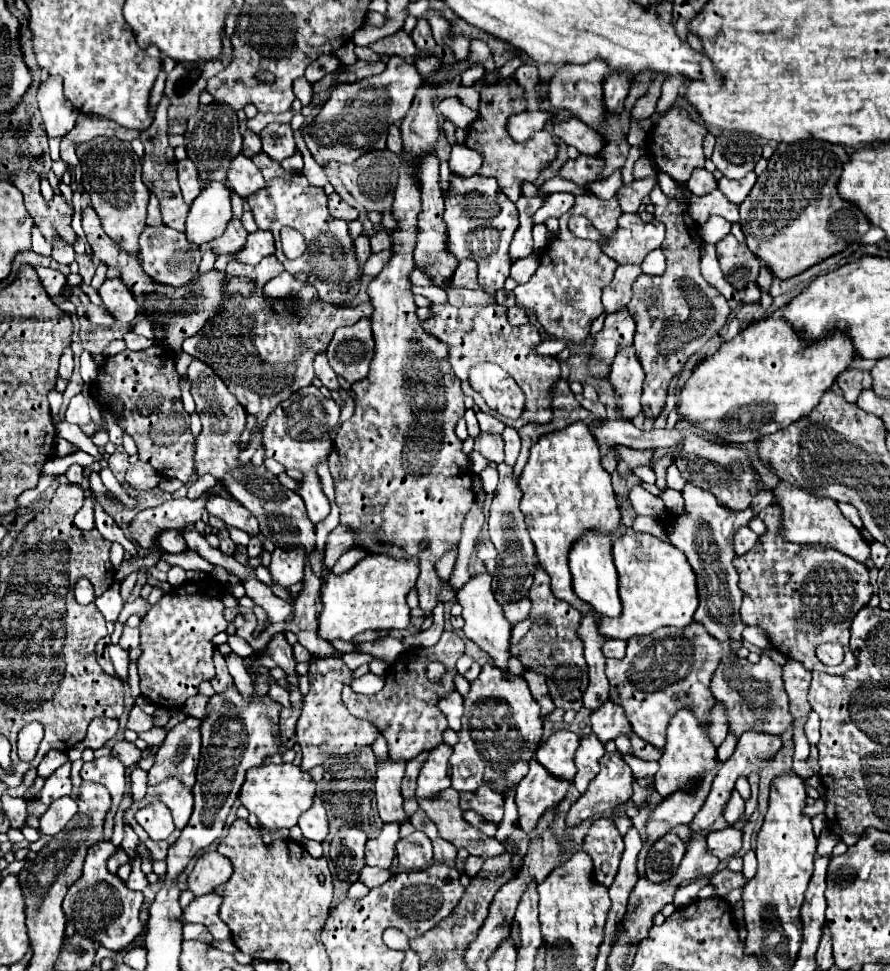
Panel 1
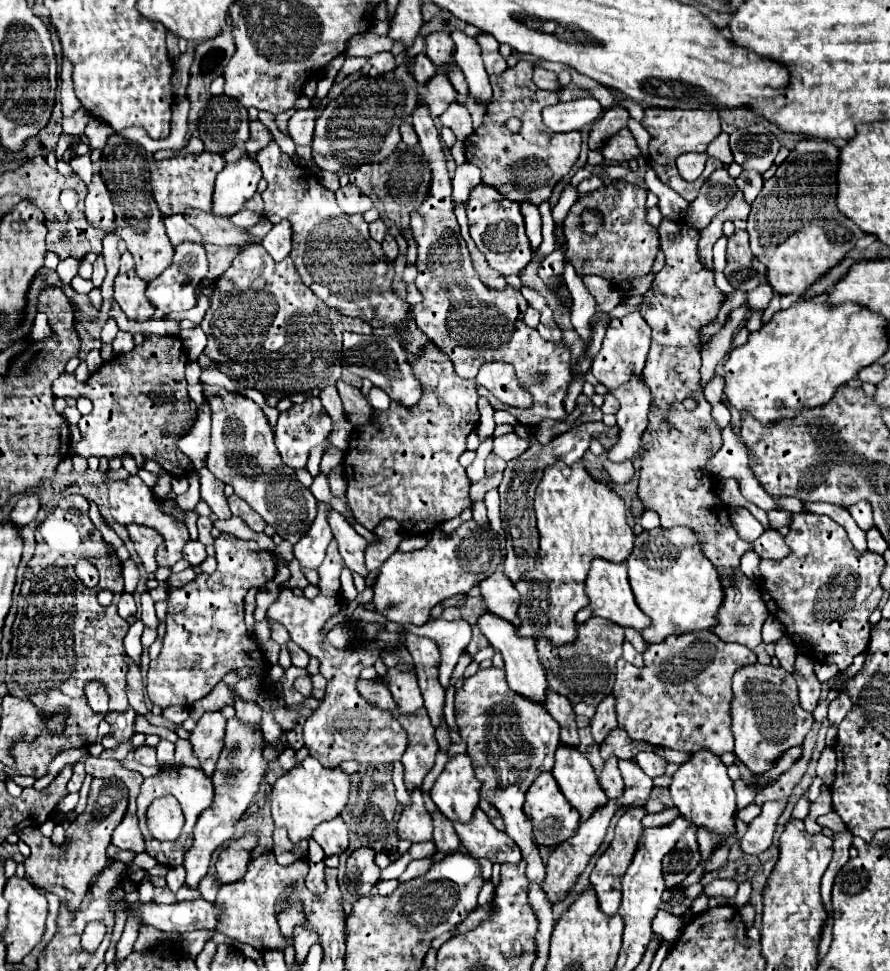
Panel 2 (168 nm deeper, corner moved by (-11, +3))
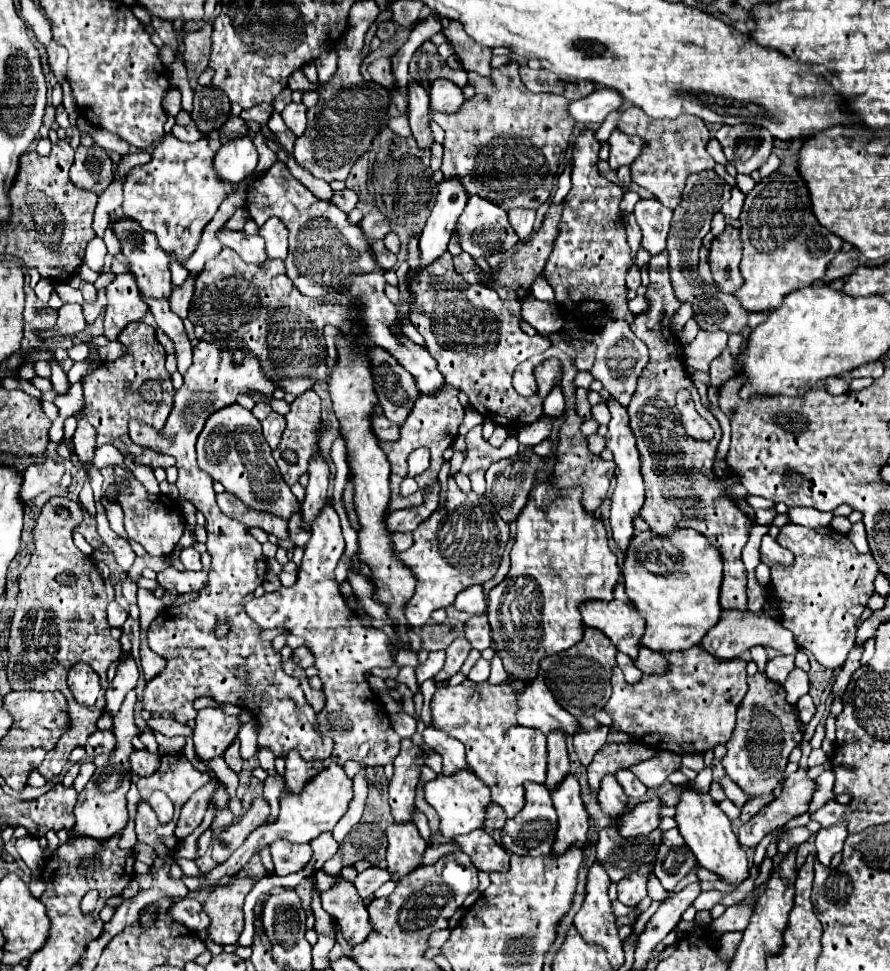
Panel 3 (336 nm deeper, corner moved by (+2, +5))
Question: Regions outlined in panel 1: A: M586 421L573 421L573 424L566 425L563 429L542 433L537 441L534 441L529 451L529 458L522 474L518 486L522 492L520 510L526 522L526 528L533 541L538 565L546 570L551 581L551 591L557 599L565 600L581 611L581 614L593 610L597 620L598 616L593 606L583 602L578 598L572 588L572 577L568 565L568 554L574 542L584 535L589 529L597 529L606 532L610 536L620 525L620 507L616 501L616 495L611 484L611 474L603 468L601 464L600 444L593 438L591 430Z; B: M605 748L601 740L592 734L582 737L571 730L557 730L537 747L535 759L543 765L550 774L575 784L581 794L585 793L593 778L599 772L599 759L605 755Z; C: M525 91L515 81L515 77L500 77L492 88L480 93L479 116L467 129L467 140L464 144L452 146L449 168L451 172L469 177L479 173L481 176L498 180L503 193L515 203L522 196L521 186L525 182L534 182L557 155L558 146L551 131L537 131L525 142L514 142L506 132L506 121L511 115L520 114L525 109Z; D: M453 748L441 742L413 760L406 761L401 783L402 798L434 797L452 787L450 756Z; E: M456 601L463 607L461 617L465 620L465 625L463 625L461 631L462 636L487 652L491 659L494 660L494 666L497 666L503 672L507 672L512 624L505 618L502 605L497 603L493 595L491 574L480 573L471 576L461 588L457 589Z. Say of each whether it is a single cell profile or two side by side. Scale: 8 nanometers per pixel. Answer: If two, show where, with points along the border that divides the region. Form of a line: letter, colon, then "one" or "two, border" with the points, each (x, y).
A: one
B: two, border (580, 737), (572, 757), (575, 773), (571, 782)
C: two, border (464, 145), (473, 147), (481, 155), (482, 164), (477, 169), (478, 172)
D: two, border (428, 751), (417, 770), (415, 780), (416, 796)
E: one

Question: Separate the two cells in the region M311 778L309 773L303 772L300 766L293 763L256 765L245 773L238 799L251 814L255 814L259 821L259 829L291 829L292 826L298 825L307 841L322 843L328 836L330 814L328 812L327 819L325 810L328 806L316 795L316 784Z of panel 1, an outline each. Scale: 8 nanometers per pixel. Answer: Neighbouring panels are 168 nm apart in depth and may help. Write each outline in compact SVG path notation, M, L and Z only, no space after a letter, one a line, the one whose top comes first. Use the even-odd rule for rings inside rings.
M293 763L256 765L245 773L238 799L251 814L255 814L259 829L291 829L292 826L298 825L301 813L313 804L317 790L311 778L309 773L303 772L300 766Z
M316 795L309 809L299 816L298 827L307 841L313 840L322 843L326 839L325 837L328 836L330 814L328 812L329 818L327 819L327 814L325 814L327 809L328 806L324 805L322 798Z

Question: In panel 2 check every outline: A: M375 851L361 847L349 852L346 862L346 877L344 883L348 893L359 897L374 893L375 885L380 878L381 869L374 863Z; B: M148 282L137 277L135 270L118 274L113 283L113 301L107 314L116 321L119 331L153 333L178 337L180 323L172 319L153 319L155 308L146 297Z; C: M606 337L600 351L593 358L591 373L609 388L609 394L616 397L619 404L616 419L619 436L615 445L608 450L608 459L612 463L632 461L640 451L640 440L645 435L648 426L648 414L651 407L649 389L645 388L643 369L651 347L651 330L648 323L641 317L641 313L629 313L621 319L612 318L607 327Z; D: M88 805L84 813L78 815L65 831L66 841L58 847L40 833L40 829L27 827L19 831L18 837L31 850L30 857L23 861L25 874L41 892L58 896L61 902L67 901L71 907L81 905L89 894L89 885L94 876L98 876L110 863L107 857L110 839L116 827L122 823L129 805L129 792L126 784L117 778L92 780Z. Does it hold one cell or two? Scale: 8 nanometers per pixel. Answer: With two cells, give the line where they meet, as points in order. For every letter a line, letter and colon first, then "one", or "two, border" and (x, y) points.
A: one
B: two, border (113, 300), (127, 318), (139, 321), (152, 319)
C: two, border (642, 376), (634, 375), (626, 383), (609, 390)
D: one

